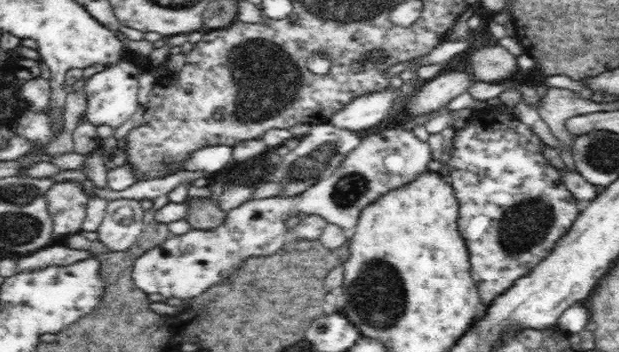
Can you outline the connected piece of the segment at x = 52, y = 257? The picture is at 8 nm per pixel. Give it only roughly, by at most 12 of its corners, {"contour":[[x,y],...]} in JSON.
{"contour":[[52,244],[19,255],[16,273],[72,265],[95,253]]}

